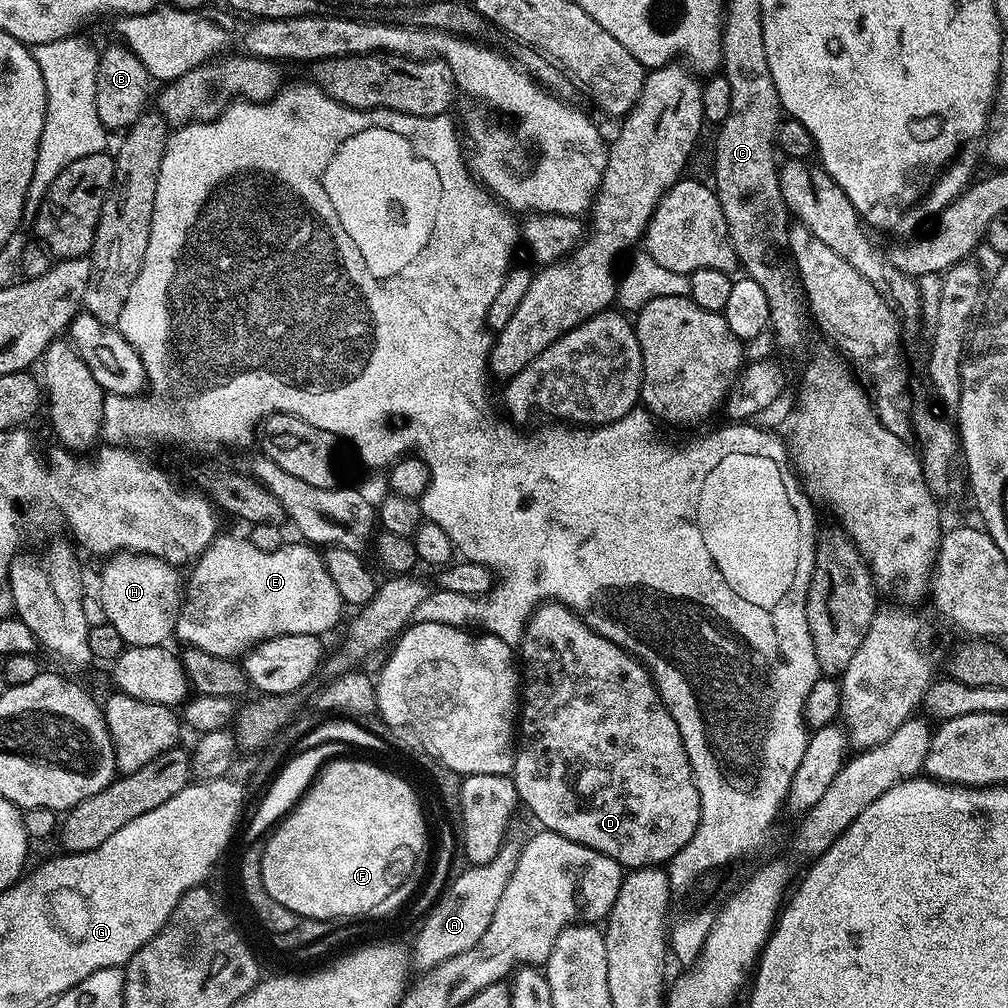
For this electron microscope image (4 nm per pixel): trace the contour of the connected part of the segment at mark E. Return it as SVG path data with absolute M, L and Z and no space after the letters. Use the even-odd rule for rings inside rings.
M217 535L216 540L207 550L199 556L191 565L188 578L186 576L186 587L183 589L183 604L180 607L180 613L177 616L175 639L181 640L181 645L197 648L198 650L206 650L206 654L214 654L215 656L227 656L229 658L239 657L256 644L260 644L263 640L270 638L278 638L279 636L289 636L290 634L310 634L311 636L323 637L324 632L328 632L340 620L340 611L346 608L344 600L338 594L338 586L334 586L334 578L330 578L330 570L326 570L324 565L324 557L311 543L286 542L278 550L258 550L258 546L252 544L251 539L240 536L224 536Z

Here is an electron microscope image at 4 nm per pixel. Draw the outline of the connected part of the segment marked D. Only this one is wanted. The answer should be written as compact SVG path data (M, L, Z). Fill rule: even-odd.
M545 602L532 613L528 625L518 645L518 668L522 673L522 703L518 708L518 747L516 761L510 773L516 783L516 795L519 803L532 811L541 829L557 832L582 846L590 846L618 862L621 868L651 868L667 865L669 860L694 838L700 821L700 799L696 783L692 777L690 758L686 754L686 746L682 742L682 734L678 734L678 726L674 718L670 718L670 710L662 702L659 690L652 682L652 675L647 668L631 656L624 648L614 642L602 638L594 630L590 630L579 619L575 612L562 604Z

